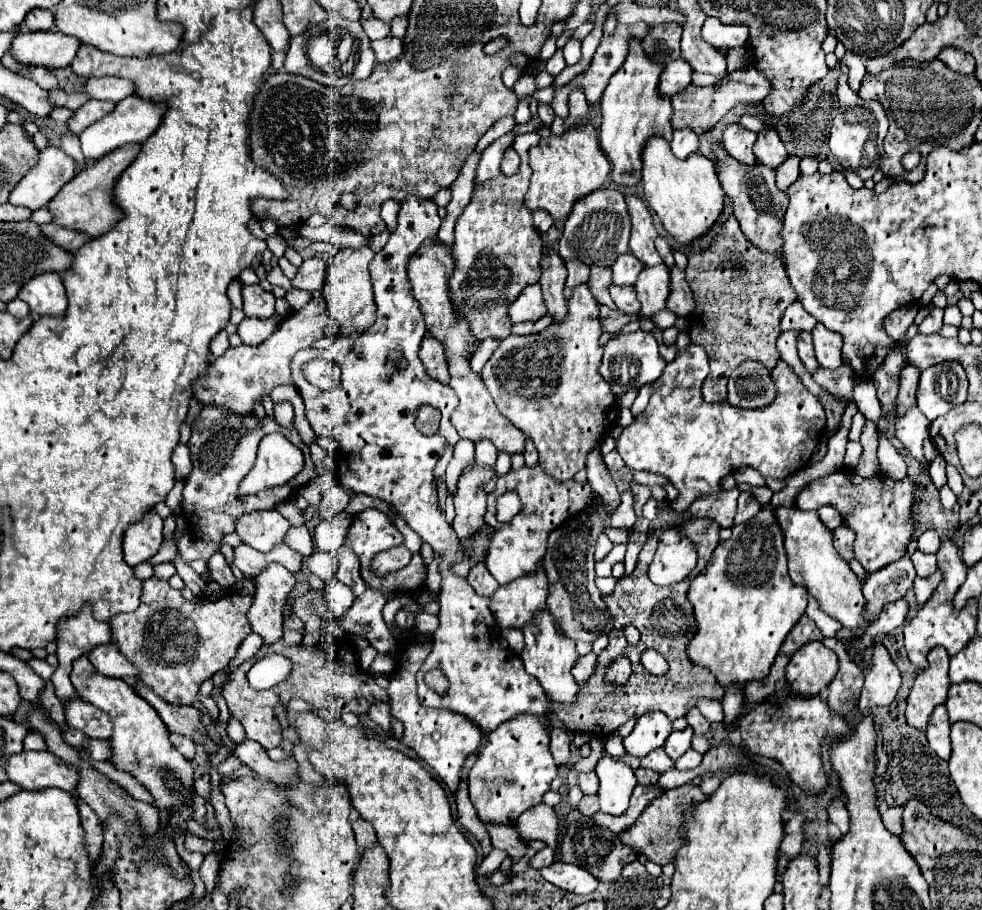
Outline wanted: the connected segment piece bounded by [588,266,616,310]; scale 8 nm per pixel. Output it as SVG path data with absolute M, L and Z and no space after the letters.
M592 266L590 272L592 272L592 274L590 274L590 284L588 284L588 288L590 288L592 296L596 296L596 300L598 300L600 304L616 310L616 304L612 302L612 298L610 298L610 294L608 294L610 278L612 278L610 268L596 268L596 266Z

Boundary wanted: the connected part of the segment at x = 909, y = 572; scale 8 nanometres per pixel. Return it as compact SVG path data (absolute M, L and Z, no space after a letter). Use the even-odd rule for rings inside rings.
M912 538L908 545L908 554L894 562L888 564L886 568L872 572L866 582L864 582L864 598L866 598L866 618L870 620L870 624L878 618L880 608L888 602L900 600L906 596L906 592L910 590L914 578L916 578L916 570L912 566L911 555L917 550L917 538Z

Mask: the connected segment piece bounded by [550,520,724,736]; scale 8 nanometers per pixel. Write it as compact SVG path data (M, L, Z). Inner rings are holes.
M690 520L688 524L682 526L684 536L688 536L696 548L698 548L698 564L696 568L690 572L690 576L674 586L656 586L650 582L648 578L648 566L652 562L654 550L656 550L656 536L648 536L648 542L644 544L636 568L630 576L620 578L614 592L608 594L604 598L608 612L614 618L614 630L608 636L610 642L608 646L602 650L602 654L598 656L598 666L596 666L596 674L584 684L580 686L578 692L578 702L574 706L566 706L566 704L556 704L550 700L550 708L552 712L562 720L562 724L570 730L570 732L588 732L594 736L606 736L616 732L626 720L630 718L638 718L646 712L654 712L660 710L664 712L670 720L676 720L680 716L686 716L688 708L696 706L696 698L710 698L710 700L722 700L724 696L724 688L720 688L716 684L716 676L712 676L712 672L700 668L700 664L692 664L688 660L686 648L688 648L688 640L696 634L696 618L692 616L692 604L688 600L688 588L692 578L706 566L706 562L710 560L714 548L718 546L720 538L718 538L718 530L720 526L712 520ZM626 626L634 626L640 630L642 638L636 646L630 646L626 642L626 638L622 638L622 630ZM646 648L654 648L658 650L670 664L668 674L664 676L652 676L650 672L646 672L646 668L640 664L640 656ZM618 656L626 656L632 662L632 674L628 678L628 682L624 686L612 686L604 680L606 676L606 668L618 658Z

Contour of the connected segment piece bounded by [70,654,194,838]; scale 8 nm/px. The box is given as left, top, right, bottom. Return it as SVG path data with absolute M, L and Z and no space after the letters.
M86 654L74 662L74 670L72 670L70 678L72 678L72 684L78 692L78 696L82 700L88 700L96 708L104 710L114 724L114 736L110 740L110 744L112 744L110 762L118 770L130 772L140 784L144 784L150 790L150 794L154 796L156 808L162 808L162 810L174 808L174 814L170 816L170 826L166 832L162 832L164 836L174 838L176 826L186 824L192 818L192 808L188 808L184 804L184 800L188 800L192 794L194 776L192 776L190 762L184 760L184 756L180 756L172 748L172 744L168 740L168 736L170 736L168 728L164 728L164 722L156 714L156 710L146 700L140 700L140 696L136 696L136 690L130 684L96 672L96 668L92 666L92 662L88 660Z

